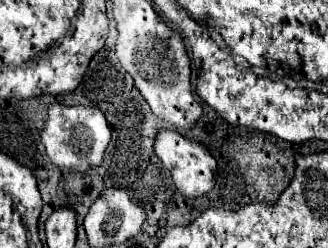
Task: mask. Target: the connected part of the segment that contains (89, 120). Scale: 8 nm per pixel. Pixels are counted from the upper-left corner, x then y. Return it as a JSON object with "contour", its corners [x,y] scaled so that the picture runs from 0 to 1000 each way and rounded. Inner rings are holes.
{"contour":[[[159,423],[146,440],[146,488],[128,528],[128,569],[146,633],[183,681],[226,681],[262,698],[268,673],[293,673],[311,657],[317,601],[335,577],[335,512],[317,456],[299,431]]]}

